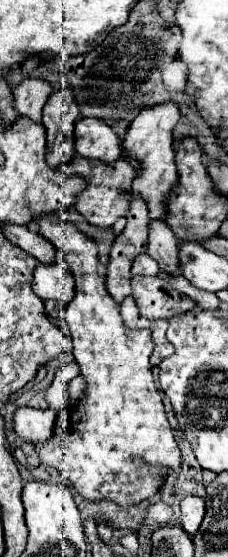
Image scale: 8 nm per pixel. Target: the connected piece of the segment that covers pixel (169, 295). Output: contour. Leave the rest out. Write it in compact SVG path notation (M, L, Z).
M131 277L133 299L145 319L169 319L195 307L195 303L175 291L163 277Z

